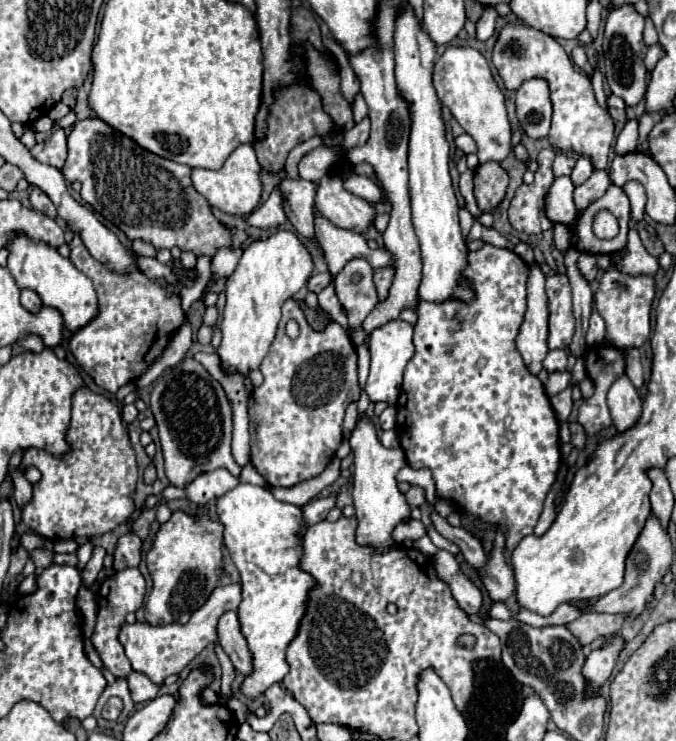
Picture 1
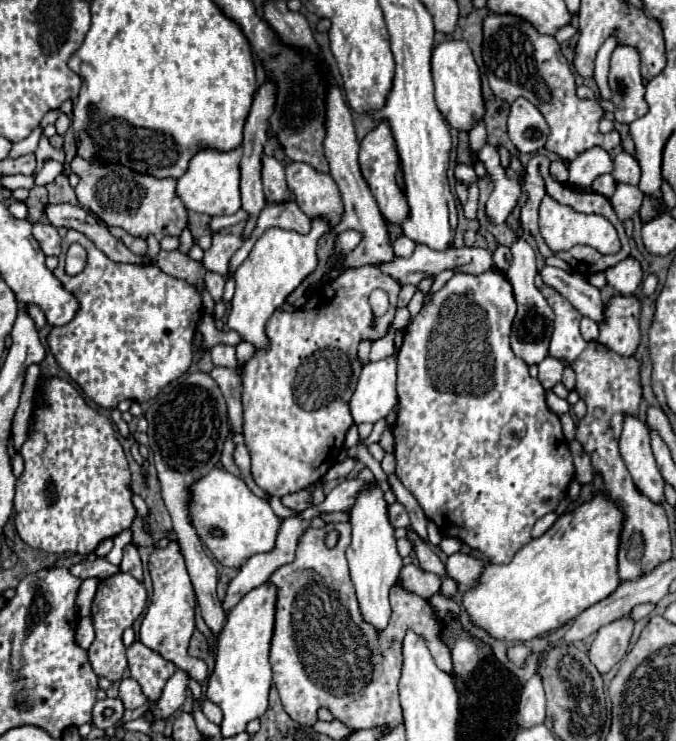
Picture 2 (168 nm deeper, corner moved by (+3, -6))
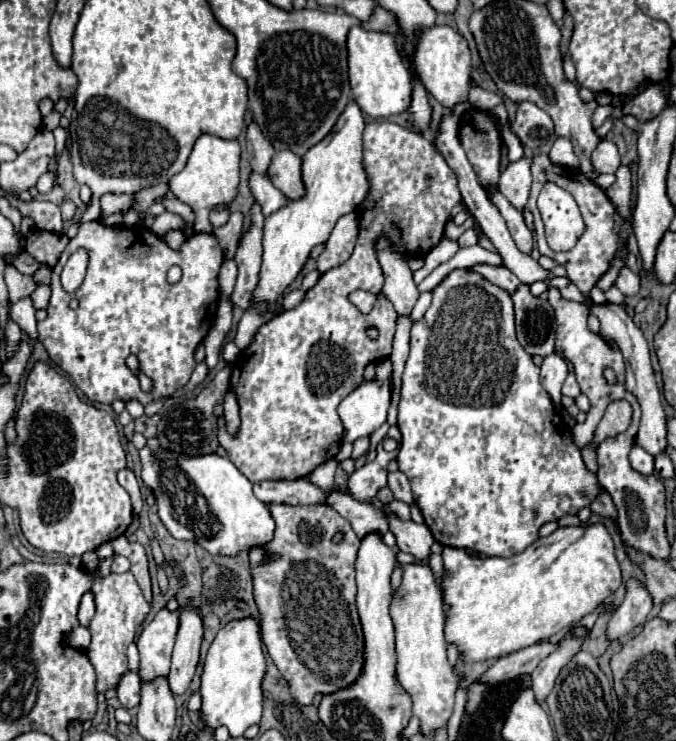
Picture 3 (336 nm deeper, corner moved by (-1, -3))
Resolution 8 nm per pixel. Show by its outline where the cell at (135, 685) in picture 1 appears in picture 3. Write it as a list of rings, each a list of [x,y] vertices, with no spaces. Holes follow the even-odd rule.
[[[125,672],[117,686],[117,698],[125,708],[133,708],[139,704],[139,690],[141,678],[137,676],[137,672]]]

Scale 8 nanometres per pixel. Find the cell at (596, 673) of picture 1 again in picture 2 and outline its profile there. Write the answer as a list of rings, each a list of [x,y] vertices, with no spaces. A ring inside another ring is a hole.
[[[629,615],[597,631],[593,645],[589,647],[589,659],[601,675],[611,671],[623,659],[631,641],[631,633],[633,633],[633,621],[629,619]]]

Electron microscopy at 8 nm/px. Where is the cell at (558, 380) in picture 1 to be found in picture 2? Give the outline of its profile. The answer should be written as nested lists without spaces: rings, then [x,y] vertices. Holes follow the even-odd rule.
[[[547,391],[547,405],[549,405],[549,409],[551,409],[553,413],[557,413],[557,415],[563,415],[563,413],[569,411],[569,403],[567,403],[565,399],[557,397],[553,391]]]

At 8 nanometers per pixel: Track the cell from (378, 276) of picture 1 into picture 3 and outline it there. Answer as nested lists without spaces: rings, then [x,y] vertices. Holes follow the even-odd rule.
[[[373,120],[365,126],[365,132],[363,132],[363,168],[365,168],[365,174],[367,174],[367,180],[369,180],[369,192],[365,196],[365,200],[355,208],[355,216],[359,220],[359,238],[357,238],[357,244],[355,244],[355,250],[351,254],[351,258],[347,262],[343,262],[341,266],[337,268],[331,268],[327,270],[325,274],[321,274],[319,282],[305,292],[305,298],[301,300],[301,304],[293,310],[287,310],[287,312],[281,312],[279,316],[275,316],[273,320],[269,320],[267,324],[263,324],[253,342],[239,352],[237,356],[237,362],[233,364],[233,374],[231,374],[231,392],[235,394],[237,398],[237,404],[239,404],[239,416],[241,416],[241,426],[237,430],[237,434],[227,434],[227,428],[223,428],[223,420],[217,420],[217,438],[219,438],[219,444],[225,448],[227,452],[227,458],[251,480],[251,482],[259,482],[259,480],[297,480],[297,478],[303,478],[307,476],[313,468],[317,468],[319,464],[323,464],[325,460],[333,458],[337,452],[339,452],[339,446],[341,446],[341,420],[337,416],[337,406],[339,402],[349,394],[353,392],[361,382],[363,382],[363,372],[369,364],[377,364],[381,360],[387,360],[389,354],[391,354],[391,344],[393,344],[393,336],[395,336],[395,322],[397,322],[397,312],[393,312],[393,304],[389,304],[389,300],[385,300],[381,296],[381,288],[383,288],[383,270],[379,266],[379,260],[377,260],[377,250],[375,250],[375,244],[381,236],[385,236],[389,240],[389,248],[393,252],[399,252],[403,256],[427,256],[431,252],[431,248],[435,248],[439,244],[439,240],[443,238],[443,232],[445,232],[445,224],[447,220],[451,218],[451,210],[455,204],[461,202],[461,194],[459,194],[459,188],[457,188],[457,176],[455,172],[447,166],[445,158],[435,150],[433,142],[425,140],[421,134],[417,132],[411,132],[403,126],[397,126],[389,120]],[[353,290],[367,290],[367,292],[373,292],[377,294],[377,302],[373,304],[373,310],[369,312],[369,318],[359,312],[351,302],[349,302],[349,292]],[[369,328],[375,328],[379,332],[379,336],[373,340],[367,336],[367,330]]]

